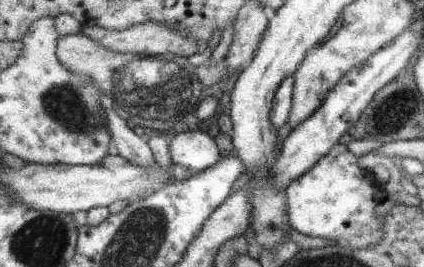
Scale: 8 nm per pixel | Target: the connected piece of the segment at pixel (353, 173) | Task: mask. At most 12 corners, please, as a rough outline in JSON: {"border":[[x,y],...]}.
{"border":[[337,142],[285,188],[289,227],[356,250],[384,215]]}

